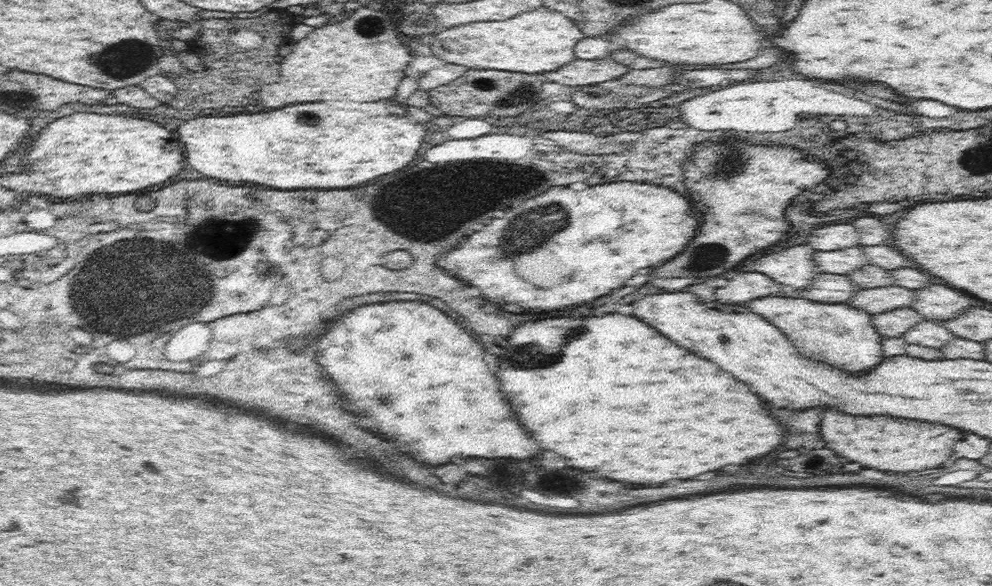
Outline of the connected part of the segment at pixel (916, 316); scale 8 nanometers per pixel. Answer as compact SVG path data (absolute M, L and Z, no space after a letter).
M912 307L894 308L872 315L872 325L883 337L898 338L904 336L922 319L922 315Z

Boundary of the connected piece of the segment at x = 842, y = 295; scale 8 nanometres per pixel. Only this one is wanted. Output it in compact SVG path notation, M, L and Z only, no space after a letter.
M819 272L810 286L802 288L802 296L821 303L848 303L856 296L858 289L848 275Z

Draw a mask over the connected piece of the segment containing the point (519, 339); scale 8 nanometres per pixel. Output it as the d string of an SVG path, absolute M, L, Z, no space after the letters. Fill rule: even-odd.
M606 314L606 316L592 316L592 318L560 318L552 324L522 324L518 326L506 346L506 354L500 356L500 372L498 372L498 380L500 386L506 394L506 398L512 402L516 402L516 412L522 420L522 424L528 428L528 432L532 432L532 436L536 438L538 444L542 444L542 448L550 448L552 452L558 452L560 456L566 456L566 460L572 460L574 468L582 468L582 470L590 470L590 472L598 472L604 478L612 478L612 480L624 480L624 482L634 482L634 484L664 484L668 480L680 478L680 480L688 480L694 478L698 474L710 472L710 470L720 470L722 466L728 464L746 464L752 458L758 456L766 456L768 452L772 452L776 446L780 446L786 438L780 422L776 418L772 418L770 410L766 410L766 404L750 390L748 384L742 384L726 374L724 370L718 368L718 364L708 362L698 358L692 352L686 352L684 348L676 346L674 342L666 340L658 330L646 326L644 322L640 322L638 318L632 316L624 316L624 314ZM560 342L560 350L542 350L544 346L554 346L558 348Z

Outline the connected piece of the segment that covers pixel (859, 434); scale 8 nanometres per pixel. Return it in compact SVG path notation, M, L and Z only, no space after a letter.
M826 410L820 430L826 446L836 450L840 456L846 456L852 462L860 462L868 468L892 472L916 472L914 462L920 466L918 470L942 466L954 454L954 444L962 438L958 428L946 424L930 424L892 416L852 416L844 414L842 410Z

